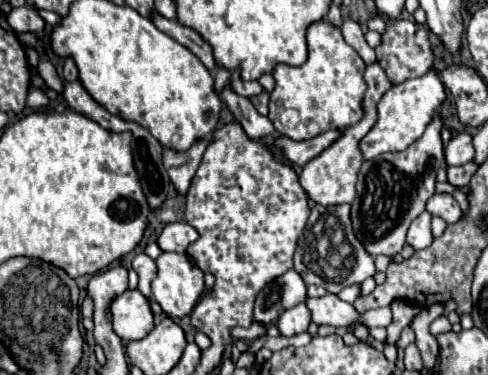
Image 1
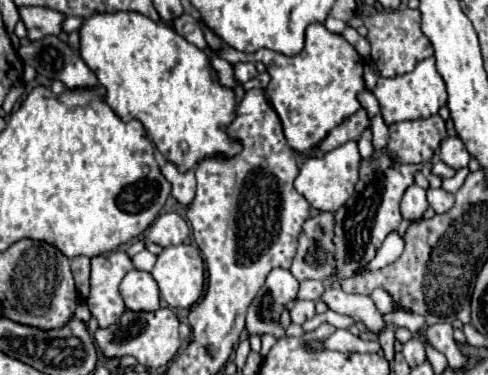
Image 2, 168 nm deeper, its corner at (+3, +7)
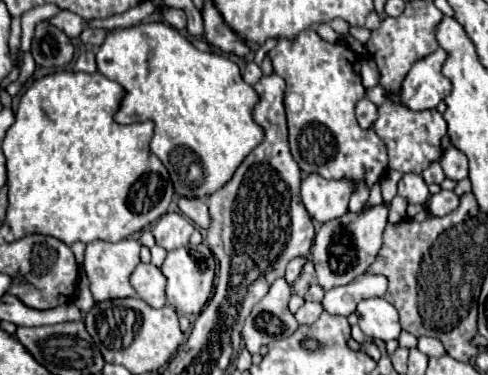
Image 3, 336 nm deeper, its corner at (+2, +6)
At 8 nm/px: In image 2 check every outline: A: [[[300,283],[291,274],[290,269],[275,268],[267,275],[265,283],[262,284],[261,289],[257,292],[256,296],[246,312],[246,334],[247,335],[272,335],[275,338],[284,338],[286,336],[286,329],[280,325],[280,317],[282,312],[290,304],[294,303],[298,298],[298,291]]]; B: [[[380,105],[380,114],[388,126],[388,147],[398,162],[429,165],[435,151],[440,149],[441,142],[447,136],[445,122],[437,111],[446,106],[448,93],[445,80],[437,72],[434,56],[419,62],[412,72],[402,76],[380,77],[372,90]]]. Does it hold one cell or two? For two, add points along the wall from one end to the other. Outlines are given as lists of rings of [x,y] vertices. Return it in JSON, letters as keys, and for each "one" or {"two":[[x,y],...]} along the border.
{"A":"one","B":{"two":[[437,115],[421,119],[397,121],[388,127]]}}

